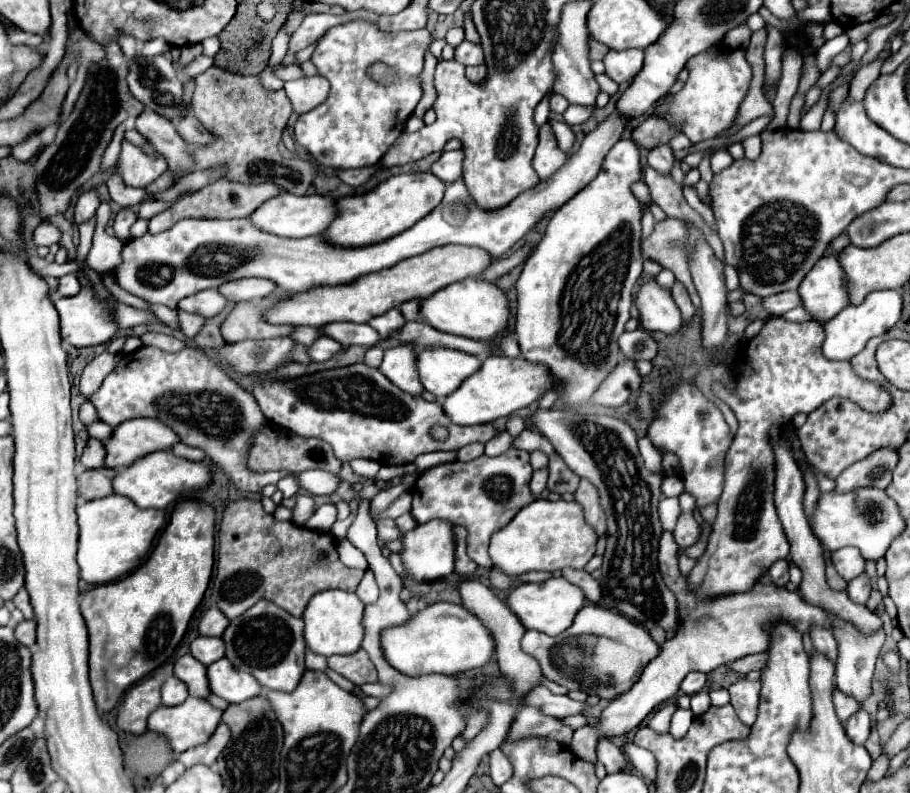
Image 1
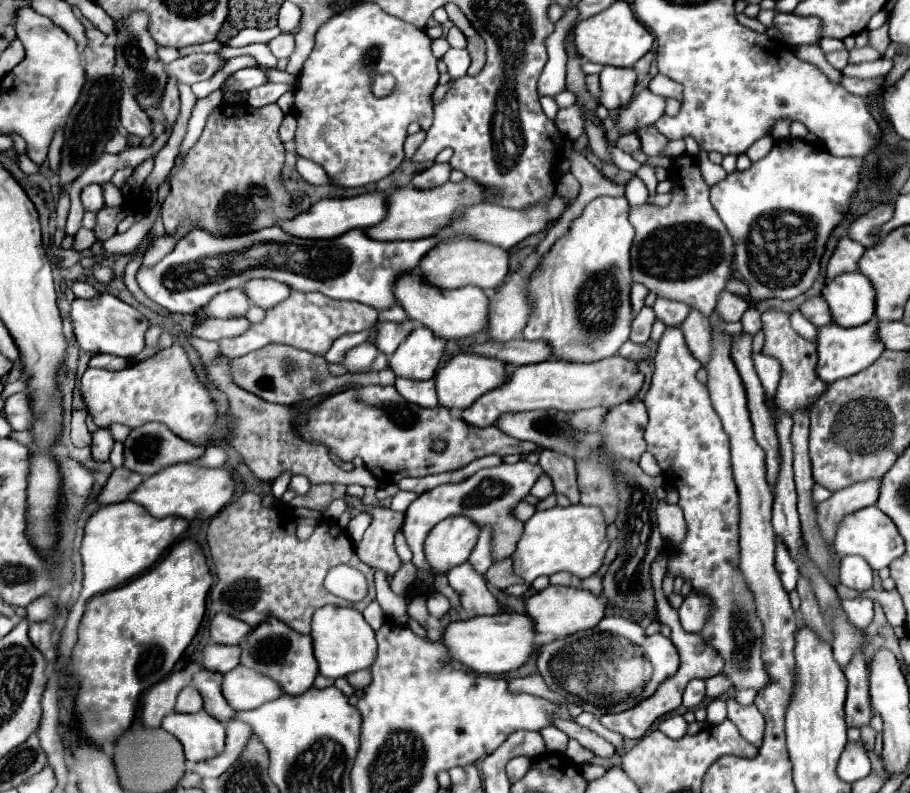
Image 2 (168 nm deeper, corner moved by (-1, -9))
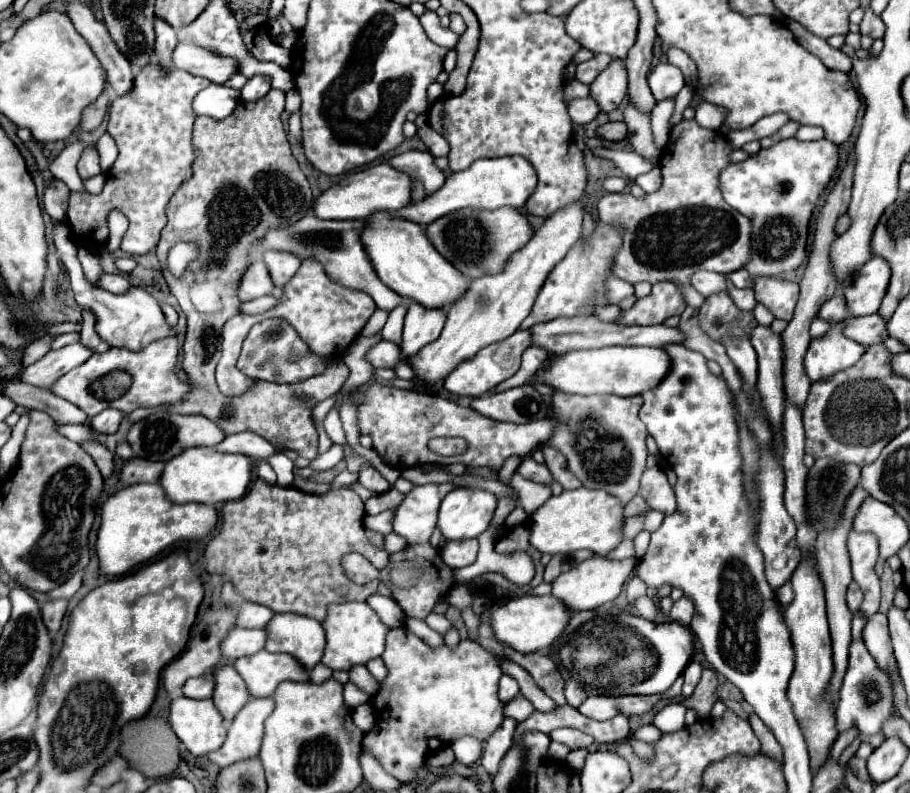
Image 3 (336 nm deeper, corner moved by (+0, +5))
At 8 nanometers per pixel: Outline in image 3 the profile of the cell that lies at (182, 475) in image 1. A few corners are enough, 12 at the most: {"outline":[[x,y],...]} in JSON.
{"outline":[[189,448],[159,484],[177,504],[221,504],[251,484],[251,458]]}

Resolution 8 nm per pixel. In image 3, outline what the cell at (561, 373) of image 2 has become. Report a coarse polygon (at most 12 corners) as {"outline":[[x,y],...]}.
{"outline":[[663,348],[553,356],[539,380],[567,394],[637,396],[669,372]]}

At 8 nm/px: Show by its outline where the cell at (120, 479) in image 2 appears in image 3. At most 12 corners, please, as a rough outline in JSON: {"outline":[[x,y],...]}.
{"outline":[[127,460],[125,484],[157,482],[165,462]]}

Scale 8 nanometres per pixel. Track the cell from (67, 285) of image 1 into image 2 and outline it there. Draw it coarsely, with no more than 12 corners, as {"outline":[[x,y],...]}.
{"outline":[[74,282],[76,298],[92,298],[98,290],[86,282]]}

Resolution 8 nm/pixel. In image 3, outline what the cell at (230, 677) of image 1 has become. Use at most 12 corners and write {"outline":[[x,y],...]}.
{"outline":[[261,650],[235,670],[257,698],[285,682],[309,682],[309,670],[289,654]]}

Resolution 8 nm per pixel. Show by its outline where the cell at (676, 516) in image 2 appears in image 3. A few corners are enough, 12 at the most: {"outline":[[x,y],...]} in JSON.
{"outline":[[659,466],[641,476],[639,494],[653,510],[673,514],[675,492]]}

